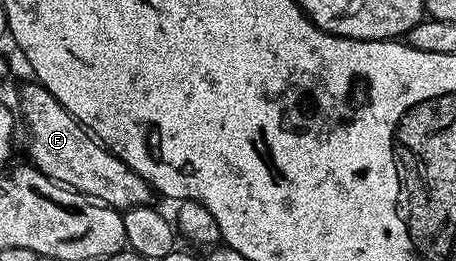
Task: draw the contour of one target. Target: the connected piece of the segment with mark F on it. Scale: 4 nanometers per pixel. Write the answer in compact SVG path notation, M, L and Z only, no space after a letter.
M30 85L24 88L19 98L19 106L23 109L21 122L27 125L27 134L31 137L27 142L27 150L31 153L30 165L59 185L68 186L120 212L134 206L146 206L152 201L153 191L149 182L137 176L129 164L122 162L73 115L65 112L65 108L61 108L59 101L45 87Z

